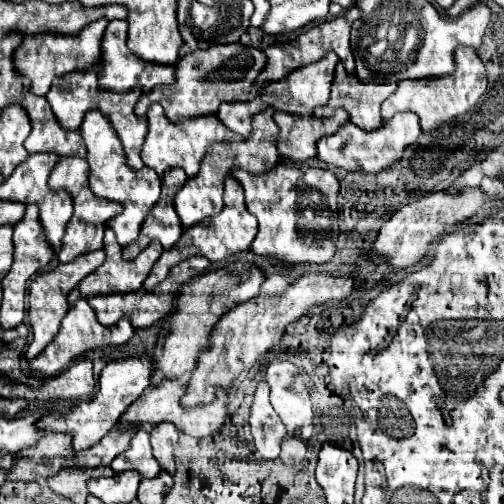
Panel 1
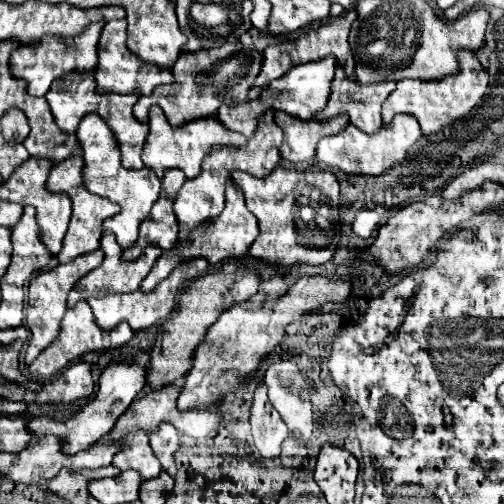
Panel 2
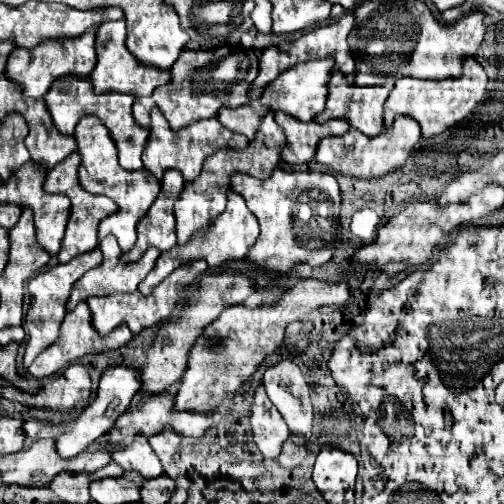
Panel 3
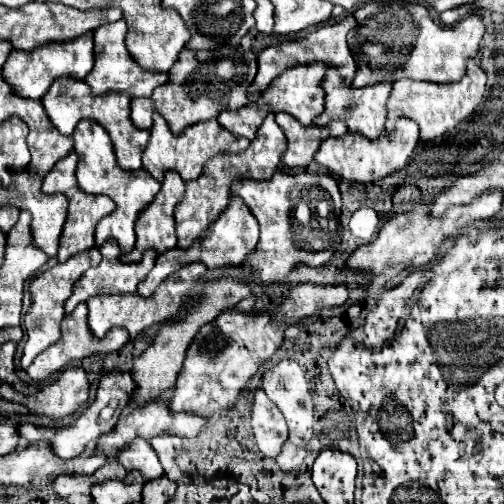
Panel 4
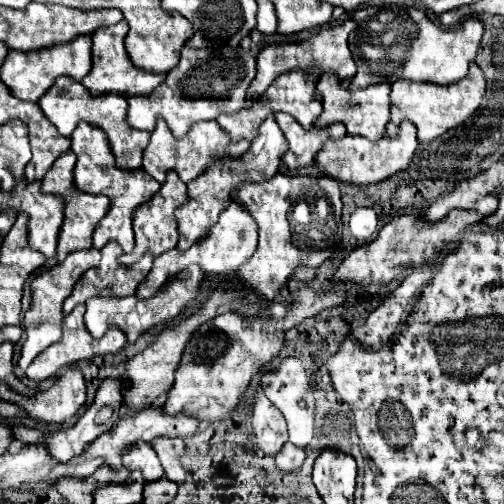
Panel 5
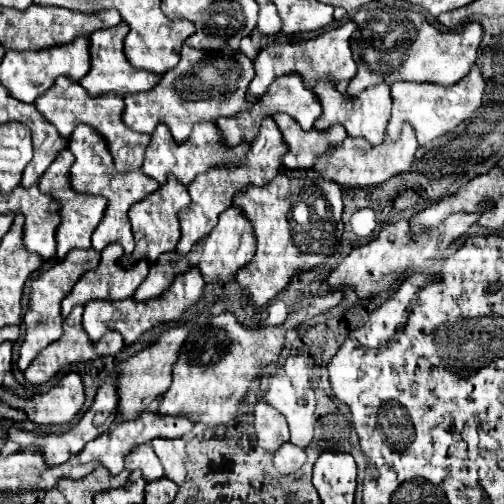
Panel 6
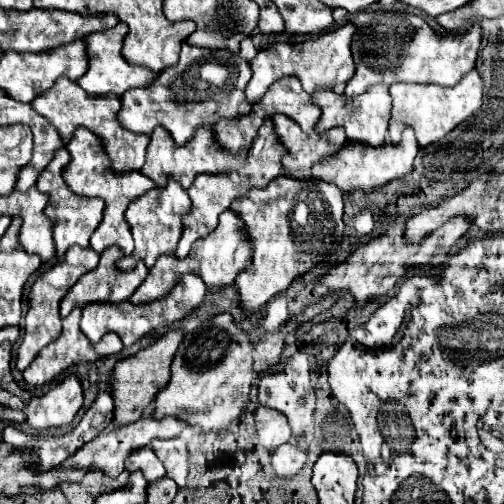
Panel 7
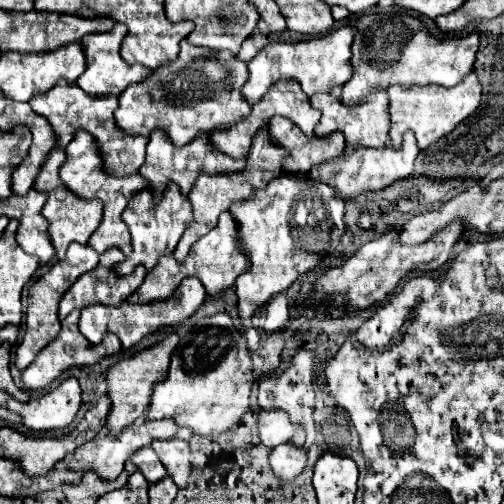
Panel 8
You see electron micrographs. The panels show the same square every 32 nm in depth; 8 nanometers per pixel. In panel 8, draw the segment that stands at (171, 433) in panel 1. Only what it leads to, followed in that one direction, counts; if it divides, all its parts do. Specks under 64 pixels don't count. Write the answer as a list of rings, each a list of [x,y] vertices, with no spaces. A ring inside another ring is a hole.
[[[180,438],[154,440],[152,448],[158,454],[160,462],[166,466],[168,476],[180,488],[186,488],[186,480],[188,480],[188,474],[190,474],[190,448],[188,448],[188,442],[184,442]]]

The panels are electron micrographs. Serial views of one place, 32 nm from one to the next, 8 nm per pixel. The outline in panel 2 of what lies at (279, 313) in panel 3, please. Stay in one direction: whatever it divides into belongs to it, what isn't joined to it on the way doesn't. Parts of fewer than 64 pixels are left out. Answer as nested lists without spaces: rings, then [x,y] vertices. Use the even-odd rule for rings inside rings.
[[[302,276],[296,284],[288,288],[286,294],[282,294],[274,302],[242,302],[234,308],[220,314],[218,322],[214,322],[204,338],[204,342],[198,346],[194,356],[194,366],[188,372],[186,386],[182,388],[182,394],[178,398],[178,408],[206,408],[220,400],[220,394],[226,394],[228,390],[236,388],[236,382],[240,380],[240,374],[250,374],[258,368],[260,360],[276,348],[284,338],[284,328],[300,318],[304,312],[310,312],[314,306],[322,306],[326,302],[344,302],[352,292],[350,280],[330,280],[322,276]]]

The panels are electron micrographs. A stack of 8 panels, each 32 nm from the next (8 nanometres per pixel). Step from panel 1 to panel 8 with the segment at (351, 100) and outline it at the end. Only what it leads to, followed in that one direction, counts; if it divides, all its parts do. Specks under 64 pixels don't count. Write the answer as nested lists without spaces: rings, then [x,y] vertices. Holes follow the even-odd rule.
[[[376,88],[374,94],[370,94],[362,104],[358,106],[344,106],[340,98],[332,94],[320,94],[310,98],[312,106],[322,112],[322,118],[316,126],[316,136],[326,136],[334,130],[344,132],[346,136],[346,150],[352,152],[358,146],[386,146],[388,130],[390,130],[390,116],[388,116],[388,94],[386,88]]]

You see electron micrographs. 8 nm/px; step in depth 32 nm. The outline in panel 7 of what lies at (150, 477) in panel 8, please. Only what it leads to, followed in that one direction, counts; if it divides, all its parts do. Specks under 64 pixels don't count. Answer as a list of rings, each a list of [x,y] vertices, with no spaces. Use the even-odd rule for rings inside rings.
[[[144,446],[144,448],[138,448],[136,452],[132,452],[132,456],[128,456],[128,460],[126,460],[126,470],[128,472],[142,470],[142,474],[148,482],[156,482],[166,476],[164,466],[160,464],[158,456],[152,452],[150,446]]]

